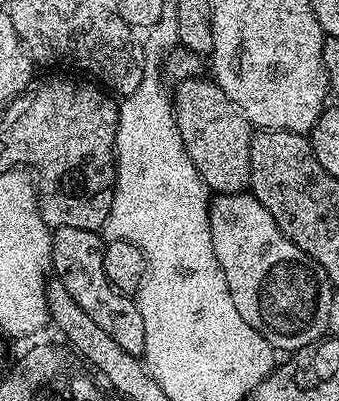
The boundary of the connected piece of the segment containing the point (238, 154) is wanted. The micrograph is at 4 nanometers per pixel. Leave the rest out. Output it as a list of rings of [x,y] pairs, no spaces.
[[[192,77],[184,79],[173,91],[173,106],[177,129],[181,129],[181,141],[197,165],[197,173],[205,181],[208,192],[215,195],[237,195],[246,192],[251,185],[249,149],[253,128],[225,97],[225,93],[210,78]]]

